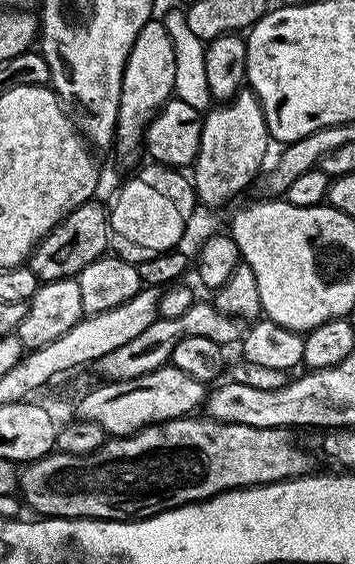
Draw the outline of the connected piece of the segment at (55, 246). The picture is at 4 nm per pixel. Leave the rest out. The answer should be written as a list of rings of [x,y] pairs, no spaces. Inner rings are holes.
[[[91,200],[68,212],[68,216],[60,220],[60,224],[56,224],[42,237],[42,241],[30,254],[28,265],[32,272],[36,272],[39,283],[72,278],[84,268],[88,268],[88,264],[103,257],[111,246],[110,215],[107,207],[101,206],[98,200]]]

